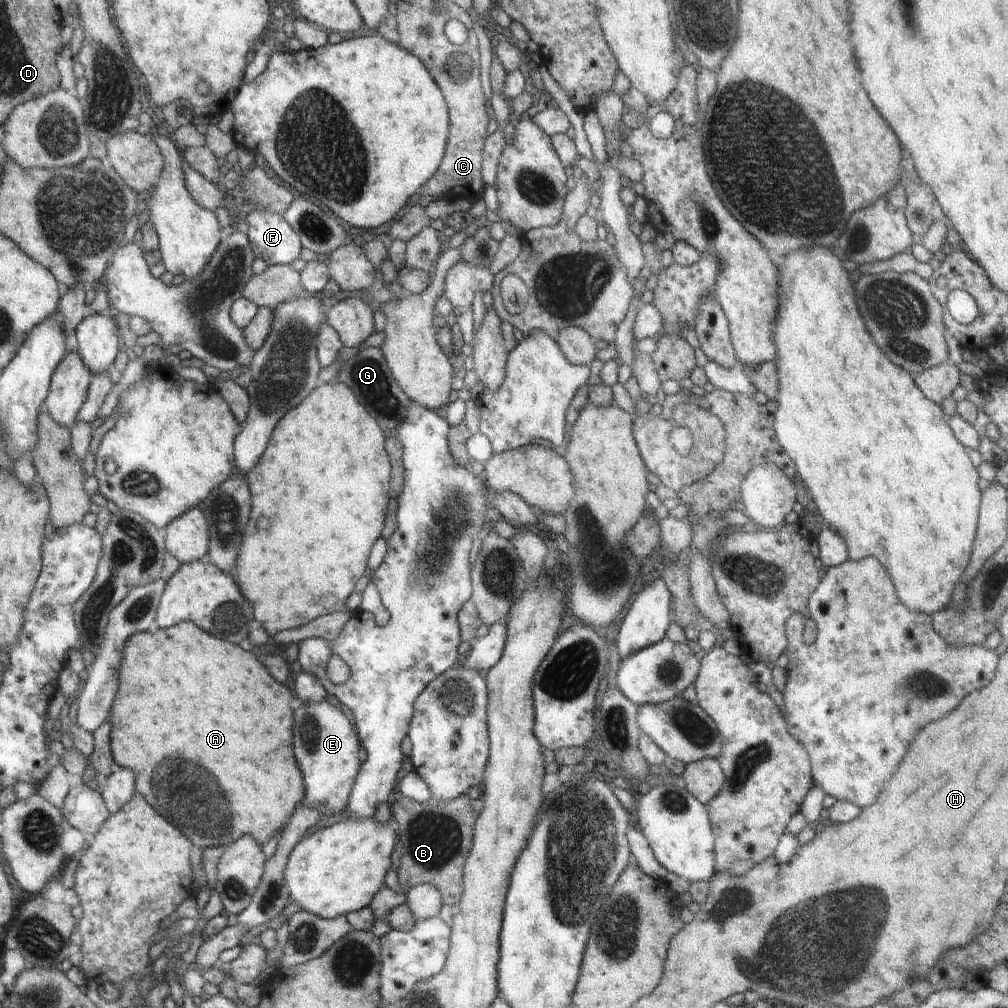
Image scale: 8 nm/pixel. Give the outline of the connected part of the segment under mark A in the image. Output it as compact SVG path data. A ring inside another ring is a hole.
M182 621L170 629L157 628L155 631L136 633L123 646L119 680L118 696L111 710L111 753L115 760L115 767L128 767L136 774L135 790L143 794L156 810L165 811L167 817L176 822L188 833L194 845L200 849L213 846L230 846L240 837L252 835L261 846L271 840L276 833L284 828L291 814L297 809L306 794L306 786L302 784L302 774L292 754L292 722L294 710L290 706L292 694L284 684L278 684L264 668L264 658L260 654L252 654L252 650L244 650L244 646L236 646L214 638L212 634L204 632L192 621Z

